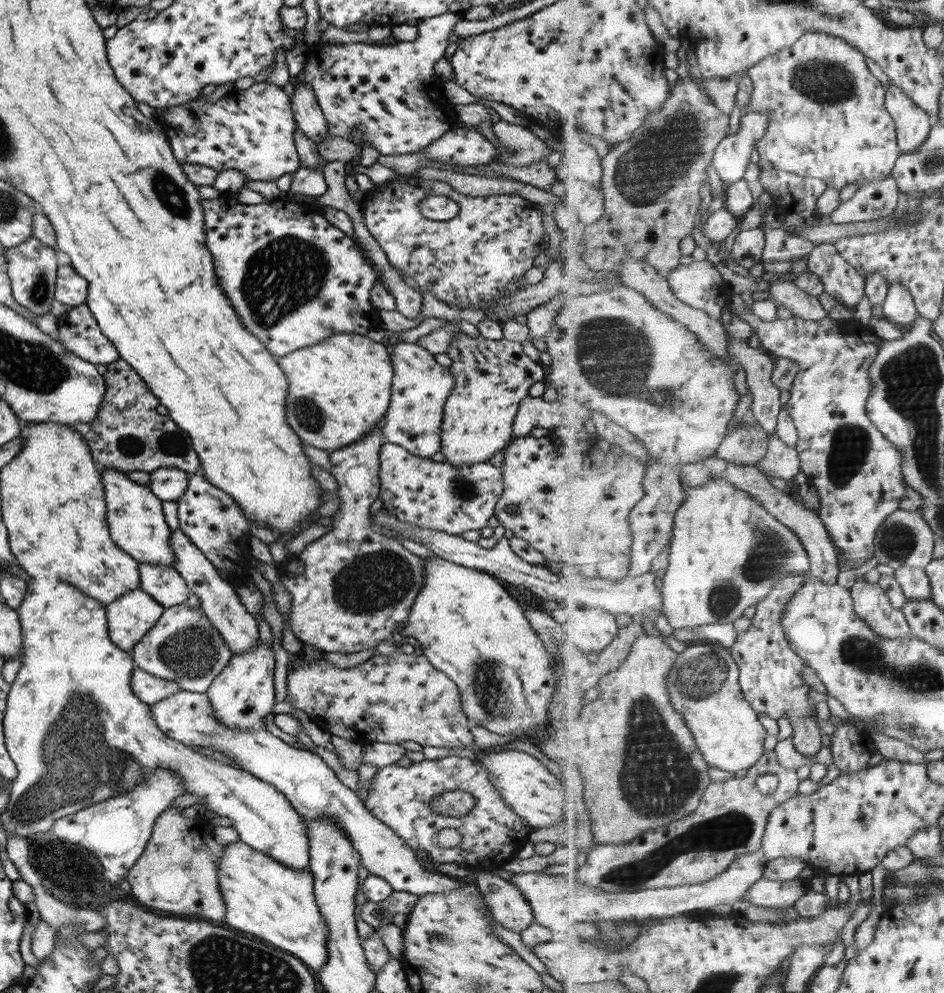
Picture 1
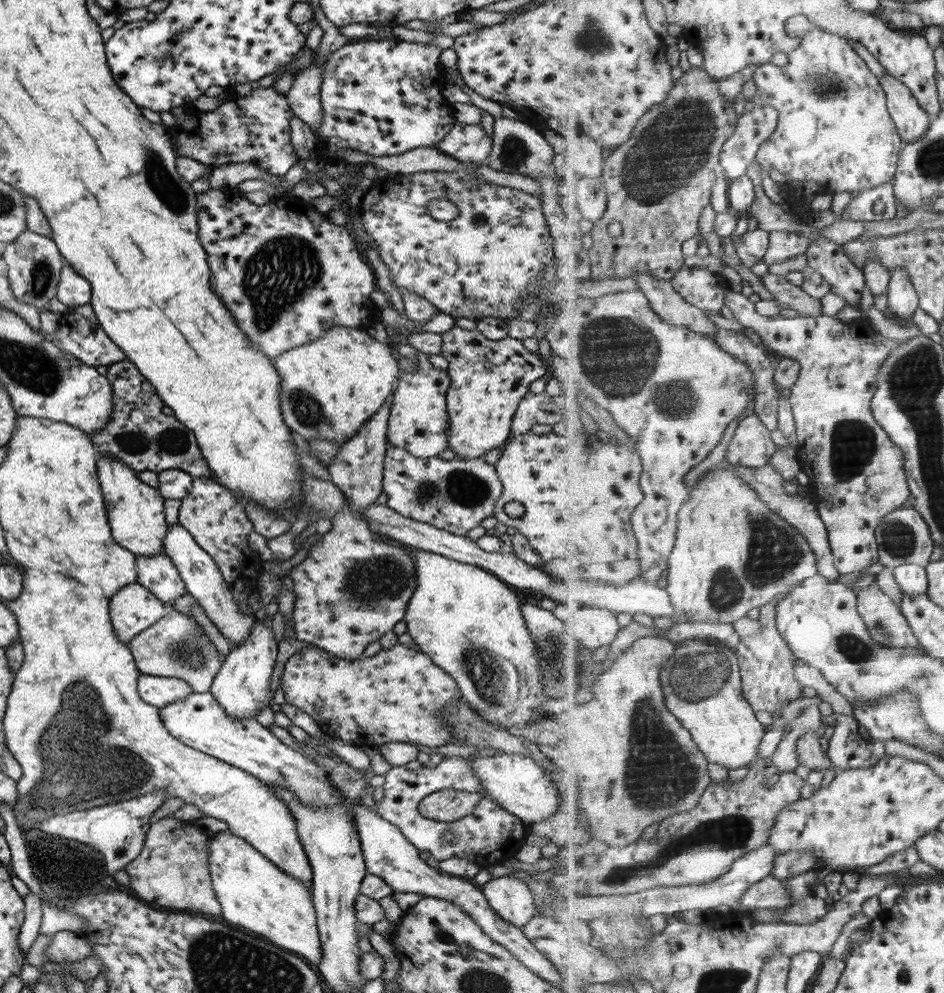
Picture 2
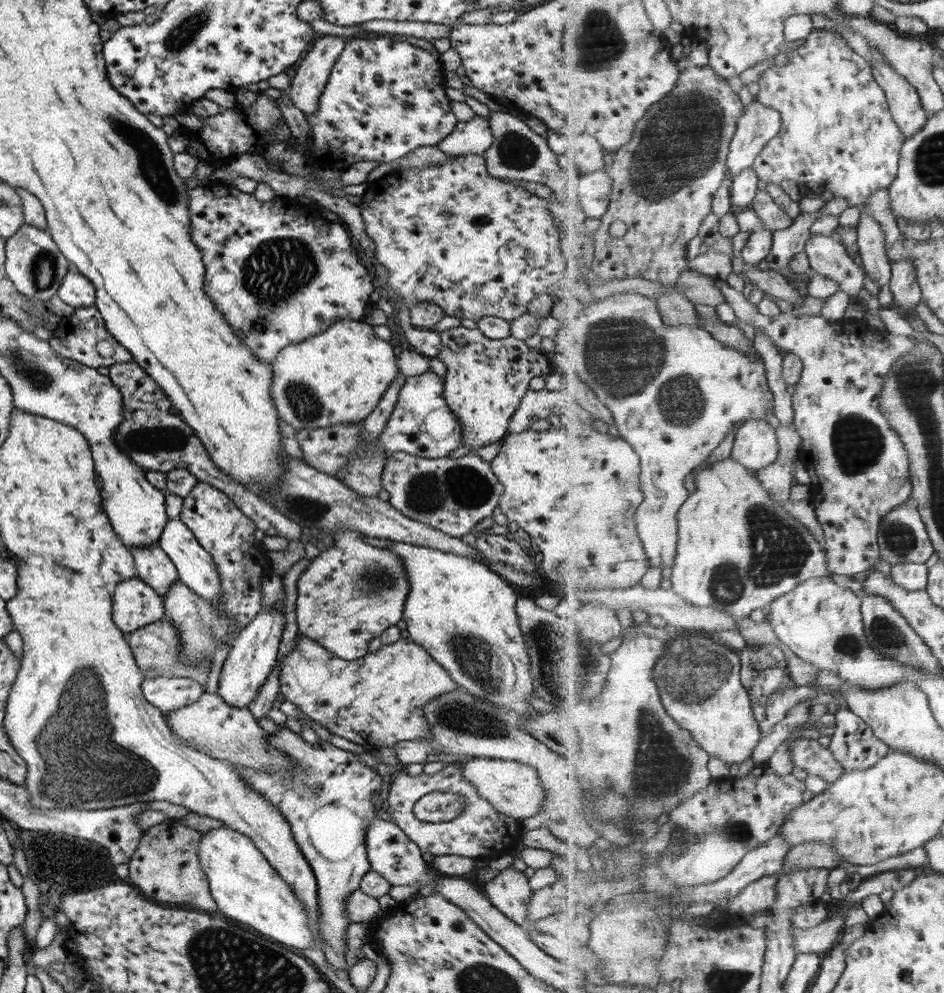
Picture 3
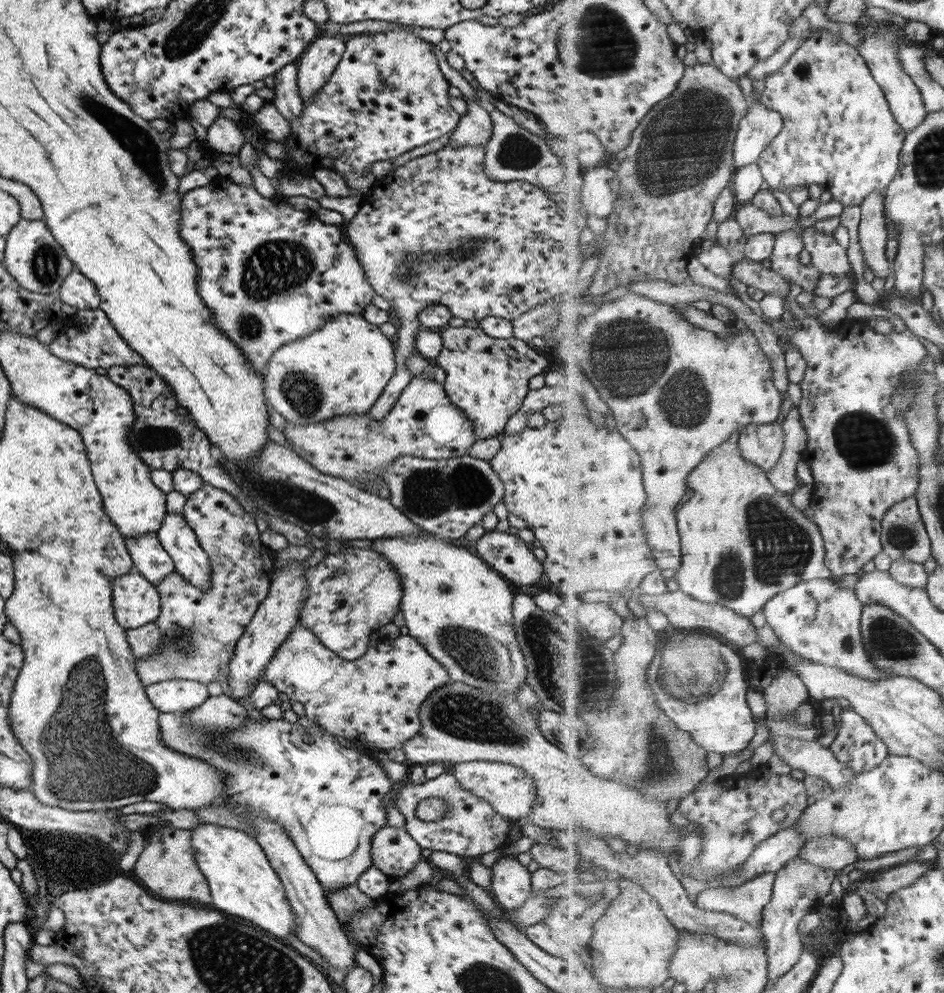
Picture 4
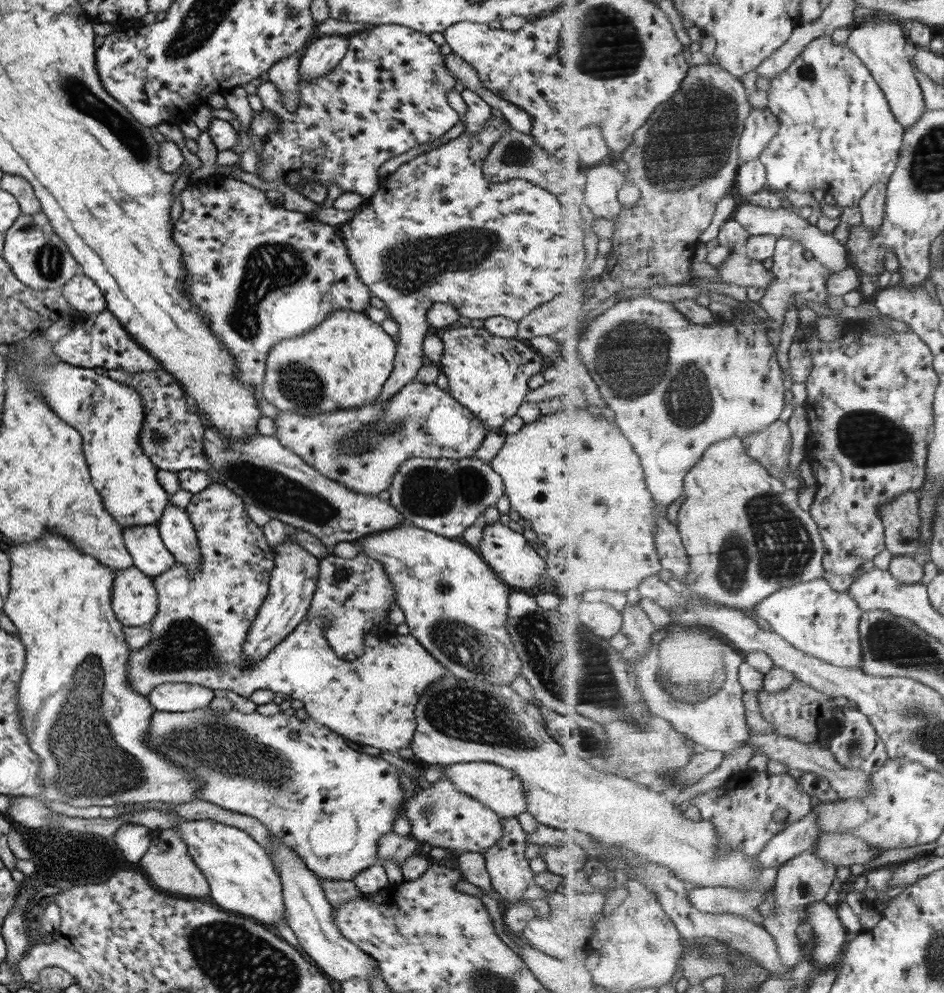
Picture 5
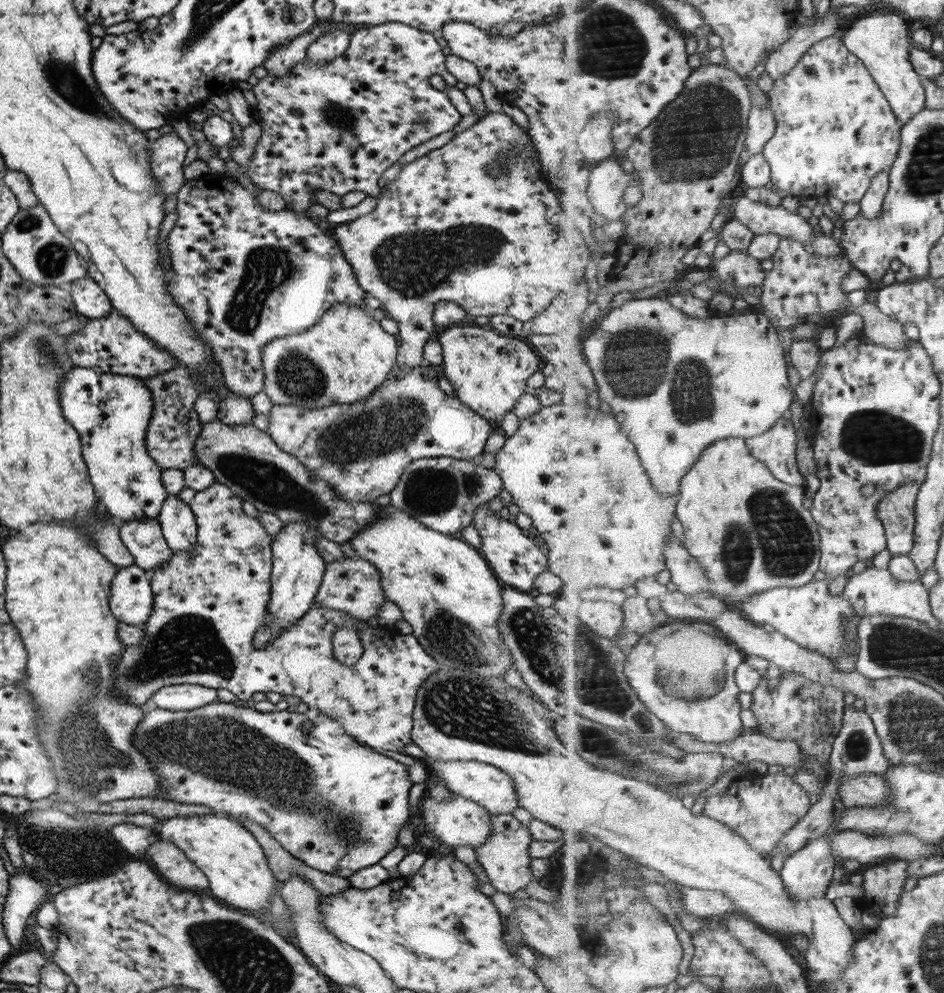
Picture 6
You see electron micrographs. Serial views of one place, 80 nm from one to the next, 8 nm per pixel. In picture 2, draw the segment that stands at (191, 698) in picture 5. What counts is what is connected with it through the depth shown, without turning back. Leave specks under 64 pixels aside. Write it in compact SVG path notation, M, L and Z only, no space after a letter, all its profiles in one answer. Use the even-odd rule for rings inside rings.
M147 674L137 677L136 689L141 700L158 709L192 693L192 688L184 680Z

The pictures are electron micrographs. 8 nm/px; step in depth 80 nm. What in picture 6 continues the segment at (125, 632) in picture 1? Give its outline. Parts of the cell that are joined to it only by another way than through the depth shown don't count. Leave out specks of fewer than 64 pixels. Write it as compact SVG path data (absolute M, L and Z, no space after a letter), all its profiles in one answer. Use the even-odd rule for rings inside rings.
M134 564L116 569L111 579L108 610L118 623L143 626L151 616L153 595L149 575Z

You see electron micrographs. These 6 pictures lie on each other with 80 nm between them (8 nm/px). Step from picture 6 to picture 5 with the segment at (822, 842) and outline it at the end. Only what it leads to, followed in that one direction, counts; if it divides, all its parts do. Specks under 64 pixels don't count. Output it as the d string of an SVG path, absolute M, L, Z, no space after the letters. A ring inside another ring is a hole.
M817 846L809 848L779 868L775 884L776 910L770 918L765 918L762 924L767 932L774 936L783 965L790 967L796 967L805 957L797 931L803 924L804 918L808 916L808 906L823 901L828 896L837 876L837 866L827 860L821 860L815 854L815 849Z

